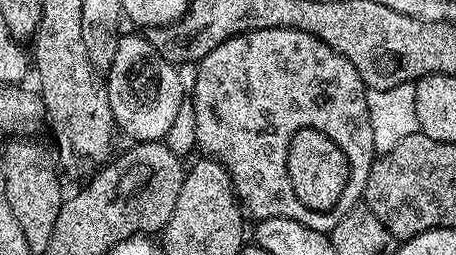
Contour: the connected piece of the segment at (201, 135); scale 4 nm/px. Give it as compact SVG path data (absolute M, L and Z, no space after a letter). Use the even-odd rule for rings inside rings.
M262 29L262 35L266 37L262 37L262 41L254 31L237 35L216 45L208 57L198 60L192 92L195 141L199 148L206 150L204 152L209 158L222 163L230 174L234 194L247 216L254 215L255 220L288 217L317 231L329 233L341 220L338 215L314 215L314 209L300 202L289 181L289 142L298 130L304 129L302 123L318 123L318 119L322 119L318 111L326 111L326 107L350 107L350 99L358 99L358 107L354 107L354 111L362 111L362 98L367 95L368 88L360 73L356 73L352 61L336 57L335 51L332 61L340 65L332 73L332 81L324 81L324 77L316 75L320 57L316 57L310 49L308 55L304 55L304 67L286 67L284 73L270 73L270 67L266 67L262 73L250 73L250 65L262 61L256 59L256 55L268 53L262 51L262 43L268 41L268 29ZM244 61L248 65L248 73L244 73ZM220 69L234 73L220 73Z

